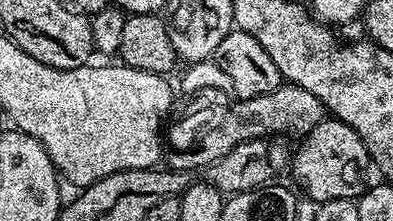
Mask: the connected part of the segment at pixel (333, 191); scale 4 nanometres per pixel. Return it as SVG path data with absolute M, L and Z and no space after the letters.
M325 117L309 135L303 136L300 148L294 151L290 160L290 172L305 187L307 198L315 199L317 204L326 201L334 201L335 199L355 200L364 194L366 190L366 182L364 183L364 174L367 173L368 167L370 171L370 160L368 150L362 141L362 137L358 137L356 130L350 125L346 125L342 120L335 117Z

